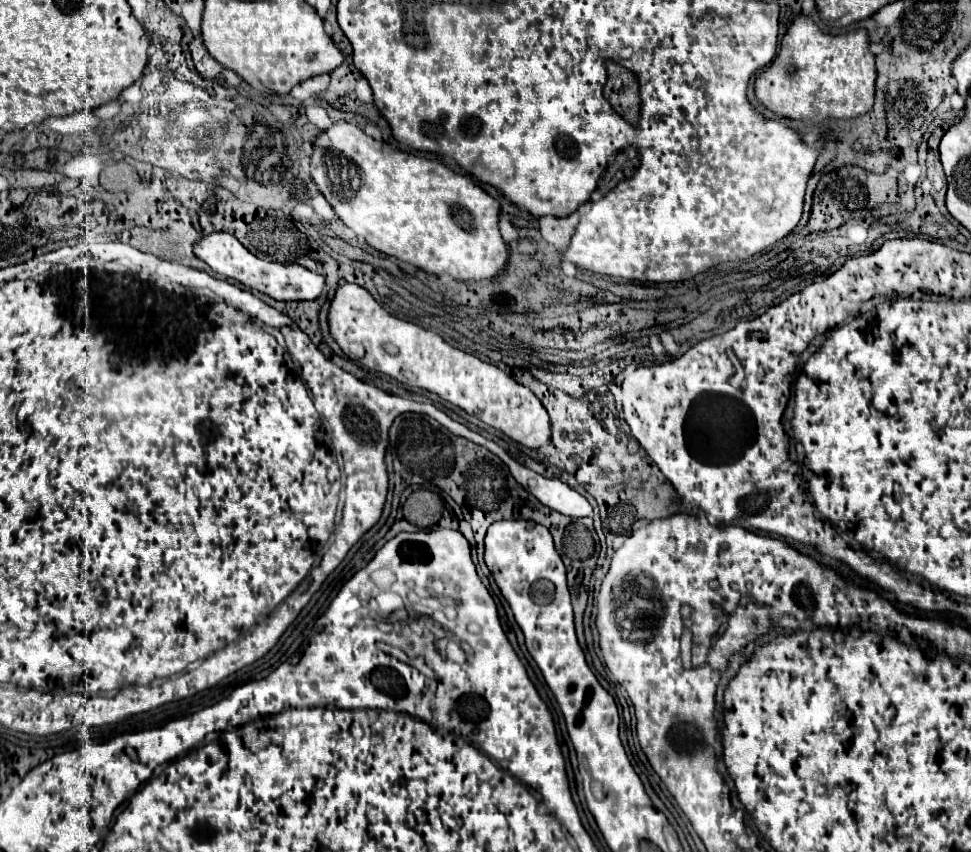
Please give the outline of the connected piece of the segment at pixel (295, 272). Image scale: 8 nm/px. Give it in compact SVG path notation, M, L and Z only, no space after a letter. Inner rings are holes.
M210 233L194 243L194 255L206 261L216 273L226 279L234 279L250 289L256 289L276 301L312 301L324 291L324 277L312 273L300 265L282 265L276 261L264 261L252 255L234 235L230 233Z

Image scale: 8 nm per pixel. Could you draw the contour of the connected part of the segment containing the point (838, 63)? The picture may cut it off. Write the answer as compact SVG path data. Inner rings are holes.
M798 15L794 23L788 27L776 59L756 77L754 93L756 99L778 117L798 119L808 125L818 125L824 119L856 119L868 113L874 103L874 85L876 85L876 65L874 65L874 55L868 51L866 29L858 29L834 37L822 33L810 17Z

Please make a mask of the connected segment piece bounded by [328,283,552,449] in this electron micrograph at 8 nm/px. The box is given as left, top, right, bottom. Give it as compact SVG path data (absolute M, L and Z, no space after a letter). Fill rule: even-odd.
M350 283L338 287L334 299L330 301L328 325L332 339L340 345L344 355L366 369L380 371L400 383L436 393L444 401L462 407L466 413L502 431L520 445L540 449L542 445L550 443L550 417L530 389L516 383L496 365L484 363L476 355L448 345L440 335L410 321L392 317L364 287Z

